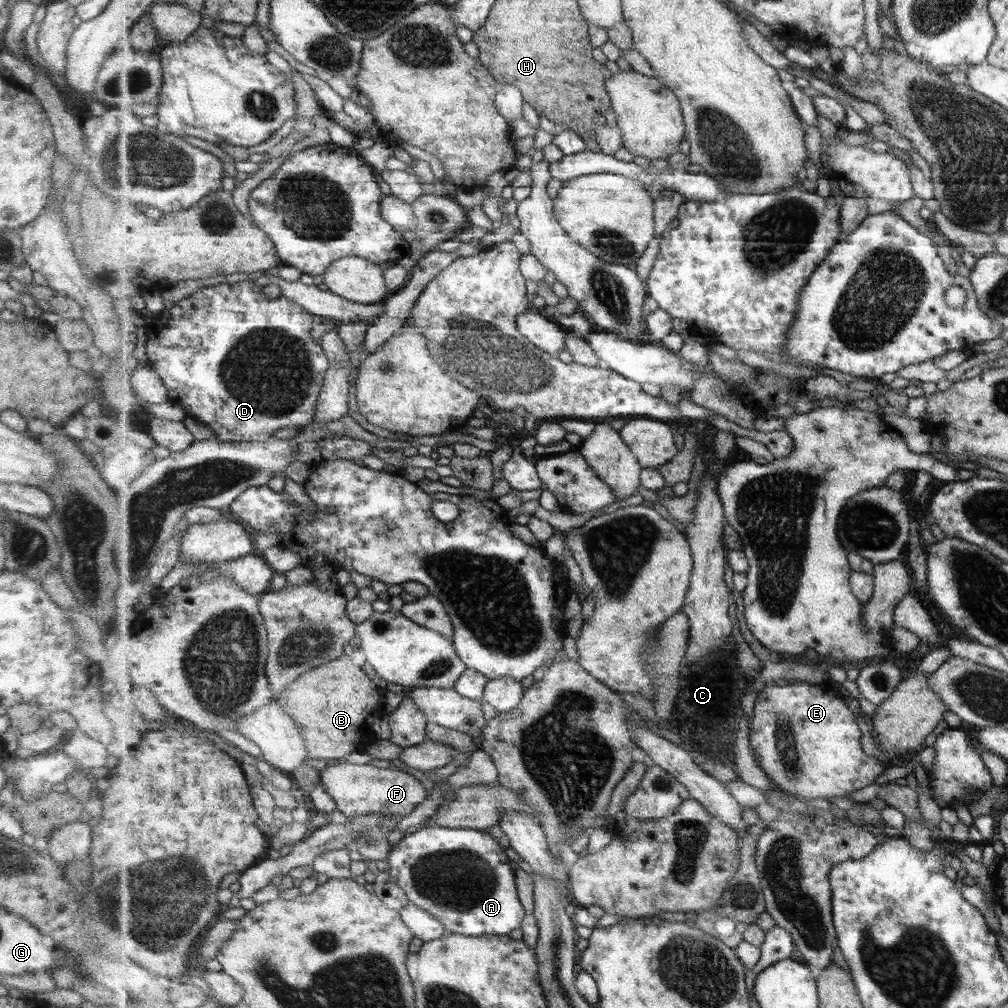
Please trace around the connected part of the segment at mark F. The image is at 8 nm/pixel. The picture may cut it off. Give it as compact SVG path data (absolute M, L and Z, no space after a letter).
M346 759L328 762L318 773L320 782L335 799L339 812L345 813L349 819L369 816L369 813L381 813L381 816L385 816L383 828L387 832L397 828L397 824L409 812L415 811L428 798L427 788L419 782L419 778L405 771L389 769L389 765L381 763L359 765Z

